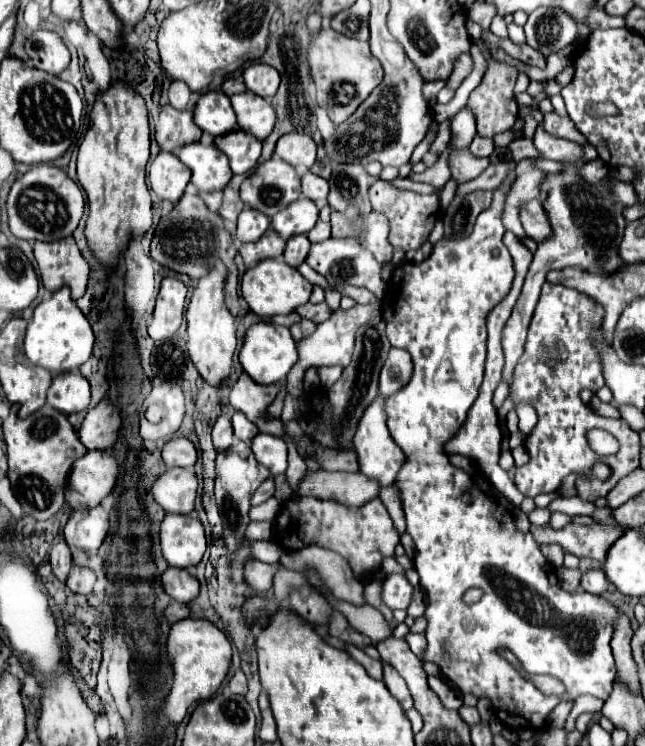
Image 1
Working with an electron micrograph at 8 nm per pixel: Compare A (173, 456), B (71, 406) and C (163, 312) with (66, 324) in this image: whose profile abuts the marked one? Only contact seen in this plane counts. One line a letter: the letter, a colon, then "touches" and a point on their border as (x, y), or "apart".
A: apart
B: touches (66, 371)
C: apart

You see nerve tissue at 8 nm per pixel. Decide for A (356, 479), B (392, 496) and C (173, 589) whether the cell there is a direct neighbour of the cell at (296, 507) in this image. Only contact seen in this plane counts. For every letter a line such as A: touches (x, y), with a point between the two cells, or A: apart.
A: touches (337, 501)
B: touches (389, 516)
C: apart

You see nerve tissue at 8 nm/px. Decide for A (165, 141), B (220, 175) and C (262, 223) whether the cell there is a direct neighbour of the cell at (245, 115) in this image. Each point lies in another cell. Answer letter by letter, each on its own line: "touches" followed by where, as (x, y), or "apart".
A: apart
B: apart
C: apart

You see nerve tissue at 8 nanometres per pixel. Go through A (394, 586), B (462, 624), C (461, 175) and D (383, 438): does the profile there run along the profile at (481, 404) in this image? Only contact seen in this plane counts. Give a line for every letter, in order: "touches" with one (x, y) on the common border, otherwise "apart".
A: apart
B: touches (485, 356)
C: apart
D: apart

